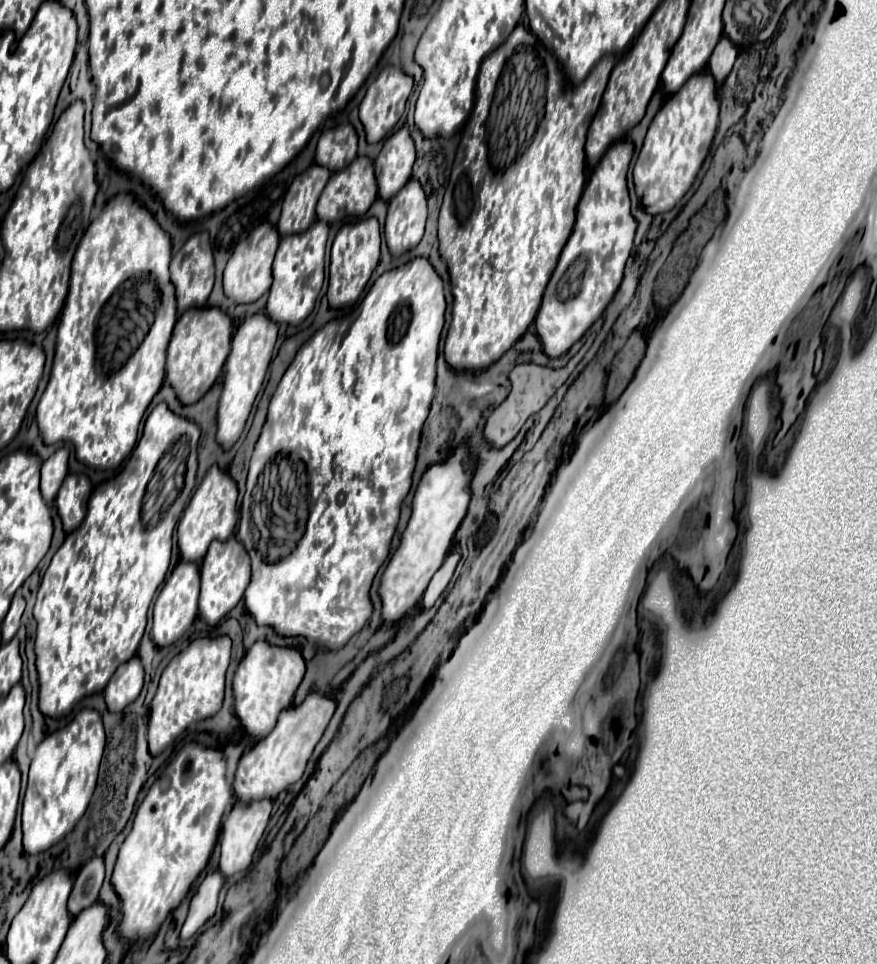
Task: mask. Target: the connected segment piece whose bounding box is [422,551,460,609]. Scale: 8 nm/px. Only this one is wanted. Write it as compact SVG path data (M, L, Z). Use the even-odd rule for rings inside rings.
M454 551L454 553L450 553L450 555L444 559L442 567L434 573L434 577L432 577L432 581L430 581L430 585L428 585L426 593L424 593L424 599L422 599L424 609L434 607L434 603L438 601L438 597L444 593L444 589L448 587L452 575L454 575L454 569L456 569L458 561L460 561L460 553Z

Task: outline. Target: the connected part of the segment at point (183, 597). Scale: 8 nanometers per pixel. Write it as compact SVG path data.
M178 563L164 583L156 603L154 603L154 627L152 627L152 639L158 647L168 647L176 643L188 627L194 623L198 615L198 593L200 593L200 573L196 563Z

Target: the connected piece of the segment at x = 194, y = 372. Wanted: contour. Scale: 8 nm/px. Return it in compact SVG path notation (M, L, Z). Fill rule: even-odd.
M218 307L188 309L178 319L168 345L166 379L176 391L176 397L180 399L182 405L196 403L214 385L230 353L230 339L232 339L232 321Z

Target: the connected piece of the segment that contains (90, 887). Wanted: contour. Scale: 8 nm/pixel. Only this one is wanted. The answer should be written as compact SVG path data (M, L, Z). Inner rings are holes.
M94 857L74 877L74 889L68 901L68 911L72 917L76 917L84 907L90 907L98 901L102 881L104 881L104 861L100 857Z

